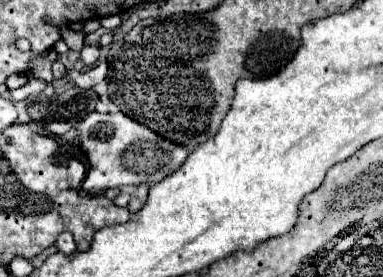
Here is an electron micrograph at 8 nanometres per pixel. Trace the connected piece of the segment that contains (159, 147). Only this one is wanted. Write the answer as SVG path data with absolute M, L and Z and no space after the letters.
M90 112L82 124L80 130L80 146L88 156L88 174L84 178L84 192L86 194L102 194L108 188L120 188L126 184L142 184L142 182L160 182L164 176L170 176L176 172L184 160L188 158L190 150L182 144L174 144L156 132L150 132L150 128L138 124L136 120L130 120L126 114L100 114Z

